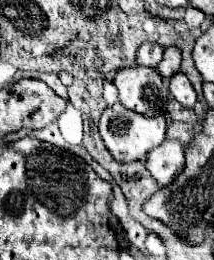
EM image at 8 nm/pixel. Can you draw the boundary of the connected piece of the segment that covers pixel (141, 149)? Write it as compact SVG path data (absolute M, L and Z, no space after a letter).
M115 103L113 107L107 107L103 111L99 119L99 135L105 147L109 149L109 153L115 157L115 161L127 163L127 161L137 161L137 159L146 158L147 160L147 153L165 139L165 115L143 117L139 113L127 111L121 103Z

